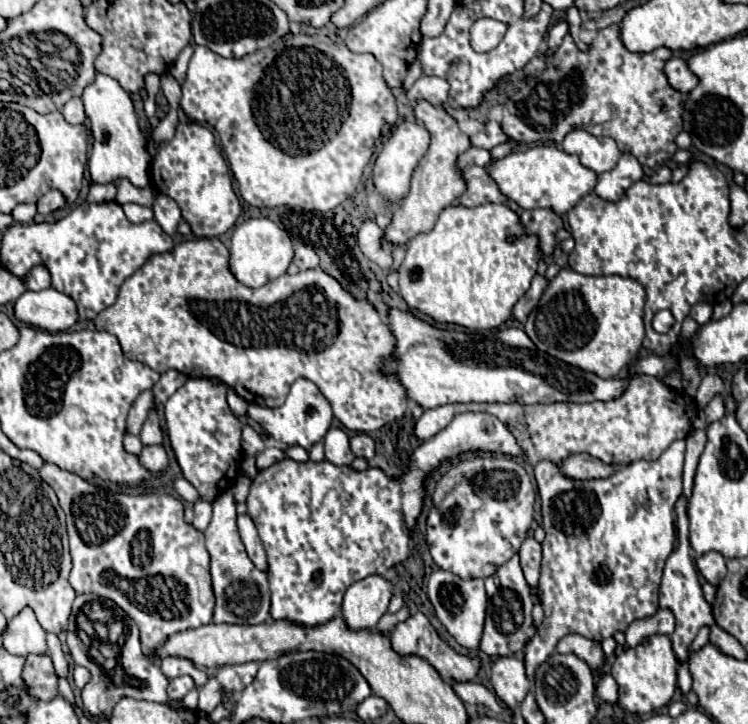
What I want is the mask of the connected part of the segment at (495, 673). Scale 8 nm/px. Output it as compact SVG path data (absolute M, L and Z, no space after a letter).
M499 657L491 667L491 685L497 697L509 705L519 707L533 683L525 675L525 665L517 657Z

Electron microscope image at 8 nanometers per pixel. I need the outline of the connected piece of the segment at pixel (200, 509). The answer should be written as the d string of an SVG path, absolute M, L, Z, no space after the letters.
M203 499L195 501L195 505L193 505L193 513L195 513L193 527L195 527L197 531L205 531L205 527L209 525L211 513L213 513L213 509L211 509L211 503L209 503L209 501L203 501Z

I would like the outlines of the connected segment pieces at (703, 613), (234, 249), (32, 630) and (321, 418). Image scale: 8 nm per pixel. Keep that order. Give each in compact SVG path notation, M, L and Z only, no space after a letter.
M681 495L675 503L675 513L677 513L677 549L669 555L667 563L665 563L665 571L663 571L663 581L661 581L661 591L659 591L659 605L665 609L671 609L675 615L675 631L671 635L671 643L673 643L673 653L677 657L679 663L685 661L685 657L689 655L689 645L693 643L695 635L699 633L699 629L703 625L713 625L713 615L711 615L711 605L703 599L703 591L699 585L699 577L695 571L695 565L691 561L689 543L689 521L687 517L687 499L685 495Z
M267 217L249 219L235 227L231 235L231 271L235 279L247 287L263 287L267 281L281 277L293 261L293 245L289 235Z
M29 607L7 621L3 631L3 647L13 655L47 653L45 629L39 625L35 613Z
M297 379L291 385L289 395L281 407L269 409L269 407L251 403L247 409L247 415L251 419L255 419L273 439L287 443L287 445L301 445L303 449L311 449L311 445L323 441L323 437L333 421L333 411L329 407L329 401L321 395L321 391L317 389L315 383L309 383L309 379Z

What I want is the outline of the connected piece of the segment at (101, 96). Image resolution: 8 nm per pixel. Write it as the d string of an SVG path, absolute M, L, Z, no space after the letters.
M97 73L95 81L89 87L85 87L81 101L93 137L87 164L91 181L105 185L117 179L129 179L135 187L145 187L149 183L151 155L147 151L147 137L139 127L129 93L115 79Z

